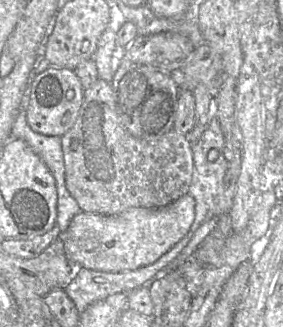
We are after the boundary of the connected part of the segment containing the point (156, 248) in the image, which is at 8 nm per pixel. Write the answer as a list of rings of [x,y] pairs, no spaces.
[[[186,193],[169,205],[157,209],[136,207],[112,216],[80,212],[72,218],[59,238],[63,241],[66,256],[76,267],[123,272],[158,260],[188,233],[194,216],[195,200]]]

